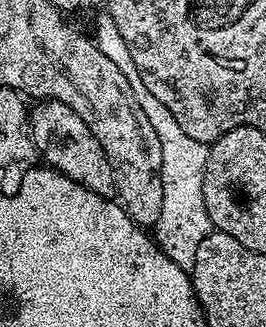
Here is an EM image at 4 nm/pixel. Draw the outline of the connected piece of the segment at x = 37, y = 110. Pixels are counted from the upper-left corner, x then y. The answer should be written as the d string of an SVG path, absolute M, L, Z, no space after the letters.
M42 99L32 104L29 113L29 132L33 144L37 147L37 155L54 171L71 177L79 185L91 189L91 193L99 193L104 199L113 199L117 194L115 177L111 173L111 161L107 161L107 153L103 153L103 145L95 141L95 133L87 129L83 117L58 99Z

